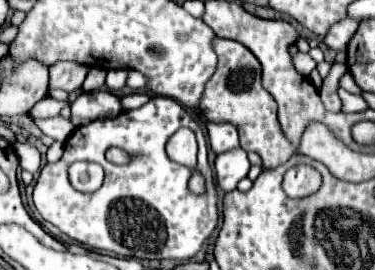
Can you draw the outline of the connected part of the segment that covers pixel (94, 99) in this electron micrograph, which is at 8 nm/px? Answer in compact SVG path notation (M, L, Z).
M95 89L89 93L81 93L73 105L71 105L71 123L75 127L83 127L95 119L103 117L117 117L121 113L121 103L119 97L105 91L105 89Z

